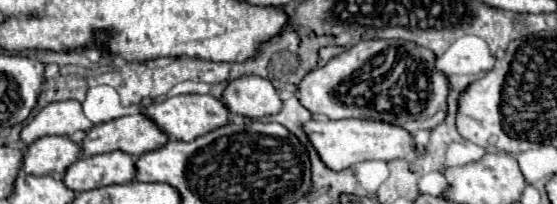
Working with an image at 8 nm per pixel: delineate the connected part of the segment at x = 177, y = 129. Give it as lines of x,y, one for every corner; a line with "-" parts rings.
180,94
180,96
170,96
162,102
152,102
146,108
142,108
142,114
150,118
164,134
176,140
194,140
218,126
224,126
228,120
228,110
226,106
216,100
210,94

